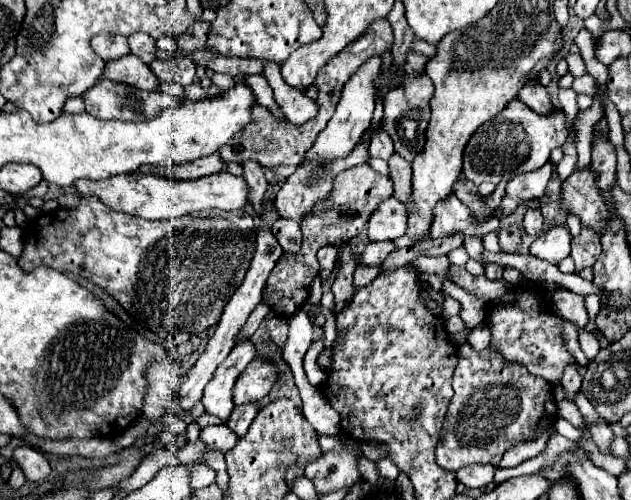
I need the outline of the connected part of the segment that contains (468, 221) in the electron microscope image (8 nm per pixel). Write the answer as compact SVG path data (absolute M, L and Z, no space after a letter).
M448 197L440 201L440 205L436 205L432 213L434 217L432 217L430 237L448 237L454 233L464 233L466 237L468 235L484 237L486 233L498 231L500 227L498 217L490 217L486 223L478 223L468 211L468 207L462 205L462 201L458 201L456 197Z

